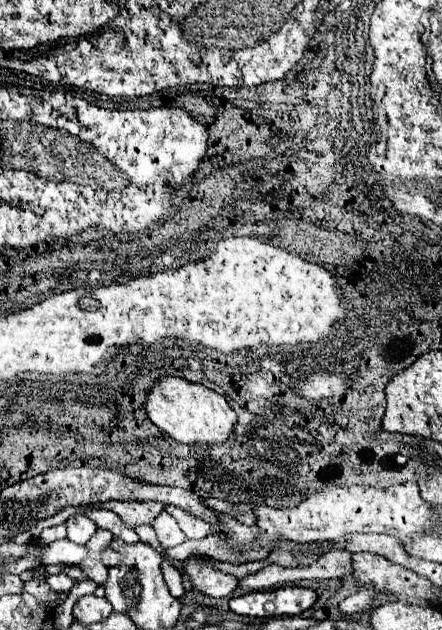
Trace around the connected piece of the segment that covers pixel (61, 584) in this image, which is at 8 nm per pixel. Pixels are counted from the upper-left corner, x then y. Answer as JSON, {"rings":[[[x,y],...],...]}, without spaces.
{"rings":[[[66,573],[50,575],[50,577],[46,579],[46,583],[50,585],[50,589],[52,589],[52,591],[70,591],[70,589],[72,589],[72,585],[74,585],[74,581],[72,581]]]}

